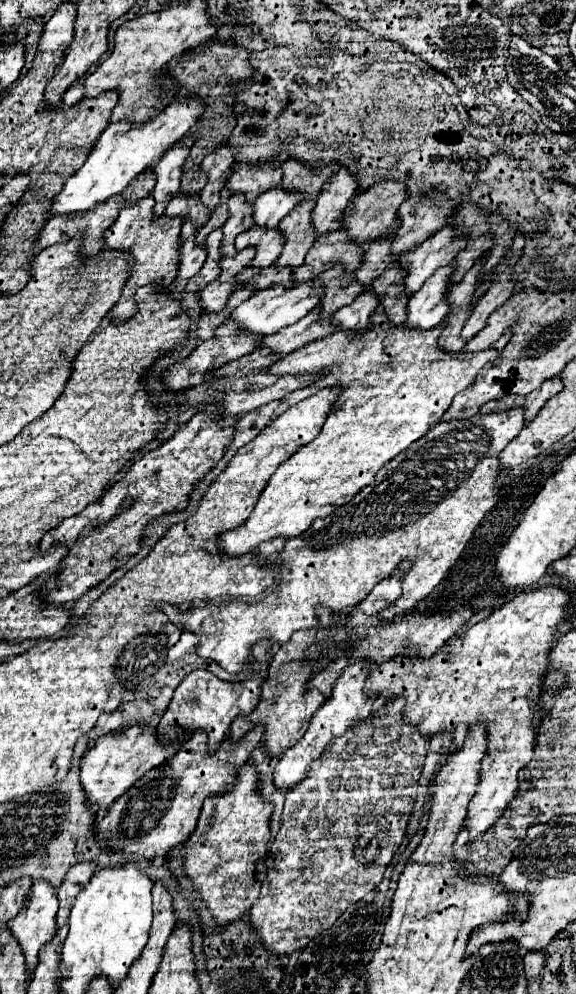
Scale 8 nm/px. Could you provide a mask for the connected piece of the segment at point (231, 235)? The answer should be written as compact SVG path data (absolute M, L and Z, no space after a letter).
M231 196L229 198L229 218L223 226L223 240L221 240L221 254L223 256L235 256L235 236L249 230L253 226L251 220L251 204L243 200L243 196Z

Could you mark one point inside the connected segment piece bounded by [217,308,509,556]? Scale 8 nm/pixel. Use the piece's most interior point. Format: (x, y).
(394, 383)

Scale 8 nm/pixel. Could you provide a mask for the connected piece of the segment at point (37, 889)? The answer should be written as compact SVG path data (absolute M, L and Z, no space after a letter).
M35 880L23 912L7 922L7 930L13 934L23 950L29 974L33 974L37 968L39 950L47 946L55 936L57 908L59 902L55 888L47 886L47 882L43 880Z

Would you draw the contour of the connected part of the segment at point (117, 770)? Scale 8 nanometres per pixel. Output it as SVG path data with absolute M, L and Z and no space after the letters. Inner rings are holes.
M129 726L123 734L101 736L95 748L87 750L81 758L81 786L85 794L85 806L99 810L111 808L113 802L135 784L145 772L159 766L175 754L175 748L169 742L159 742L155 730L143 732L141 726Z

